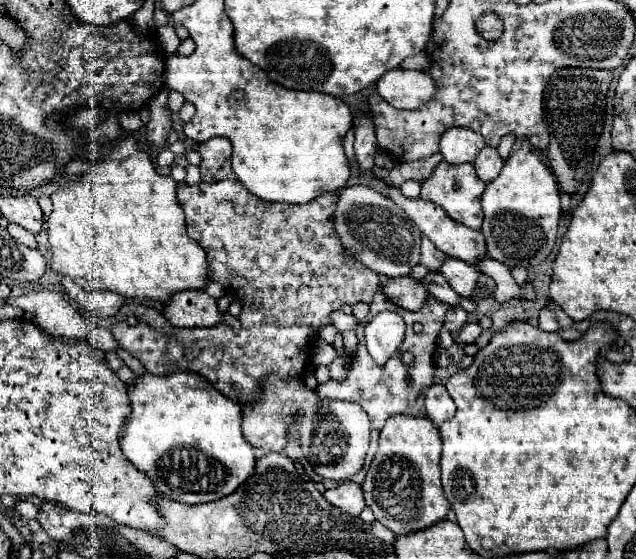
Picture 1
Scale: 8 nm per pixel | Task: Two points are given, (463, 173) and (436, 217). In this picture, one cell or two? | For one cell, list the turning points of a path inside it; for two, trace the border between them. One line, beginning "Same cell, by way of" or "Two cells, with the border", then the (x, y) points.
Two cells, with the border (421, 197), (441, 206), (448, 213), (448, 216), (456, 220), (456, 222), (460, 222), (460, 224), (464, 224), (464, 226), (472, 230), (481, 231)

